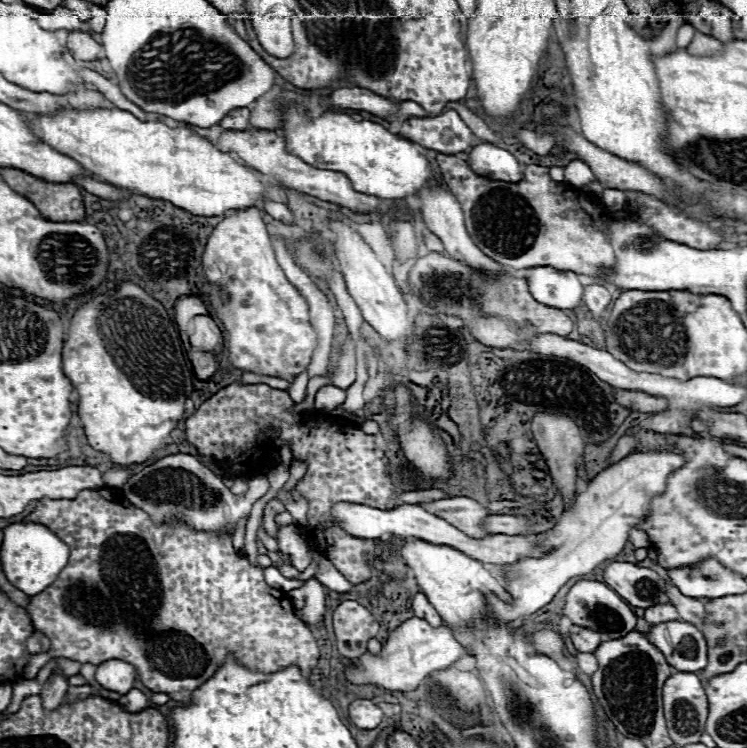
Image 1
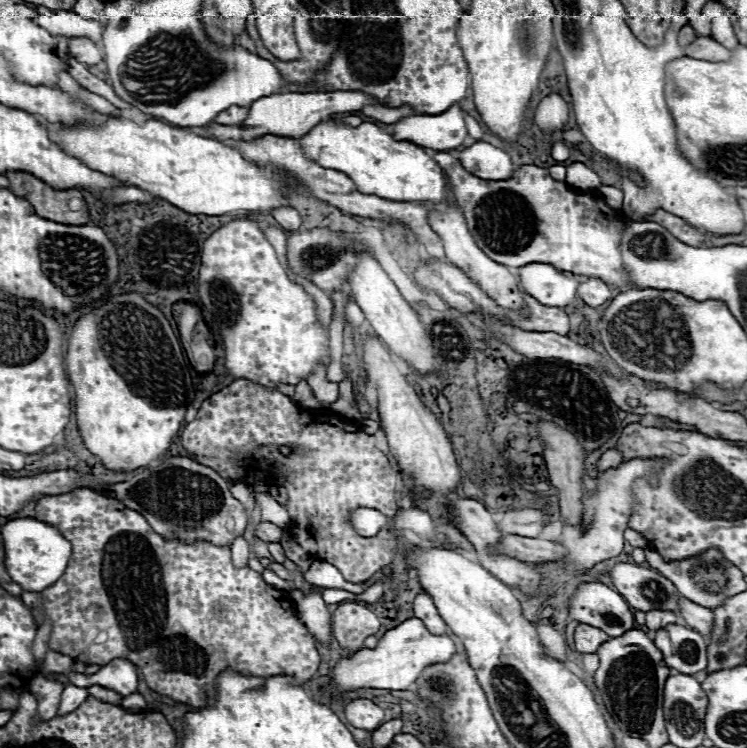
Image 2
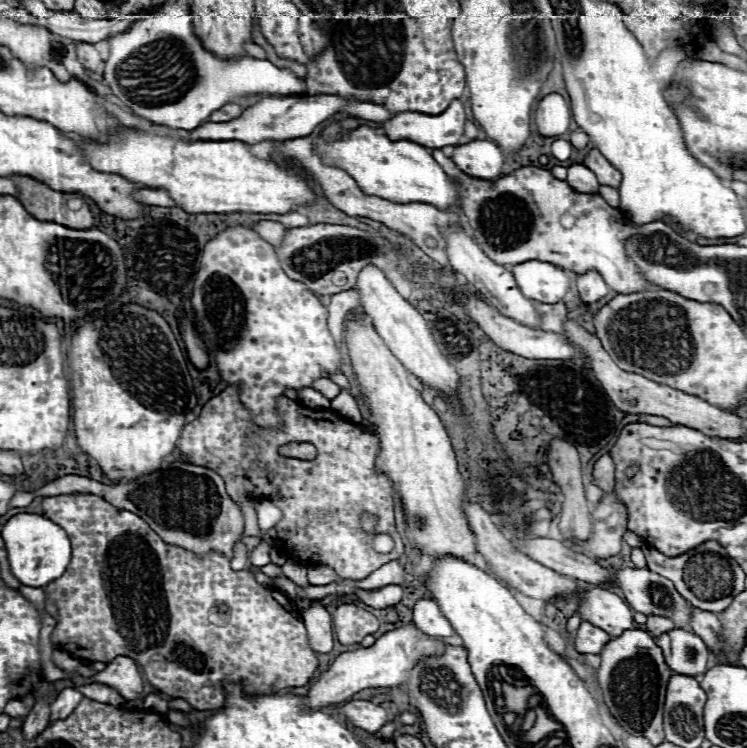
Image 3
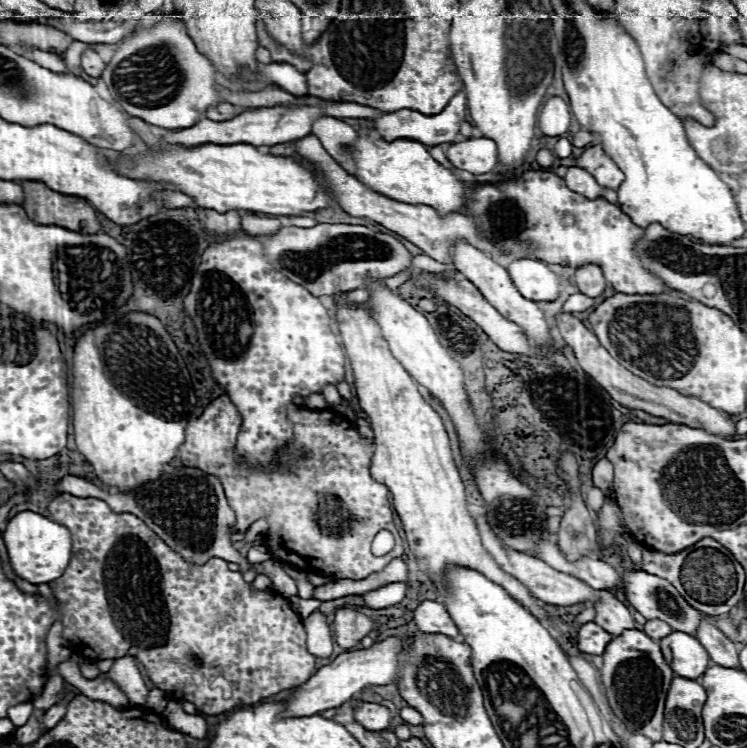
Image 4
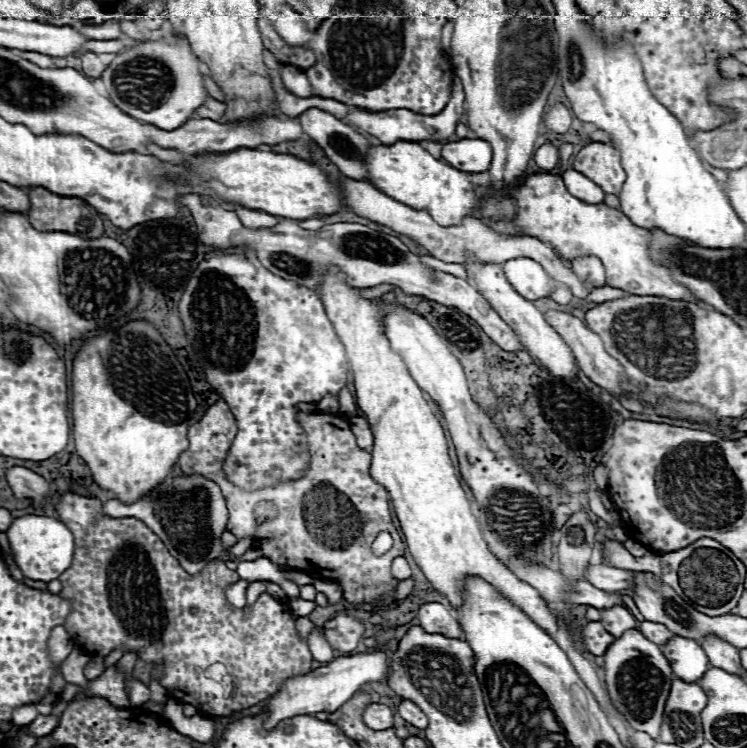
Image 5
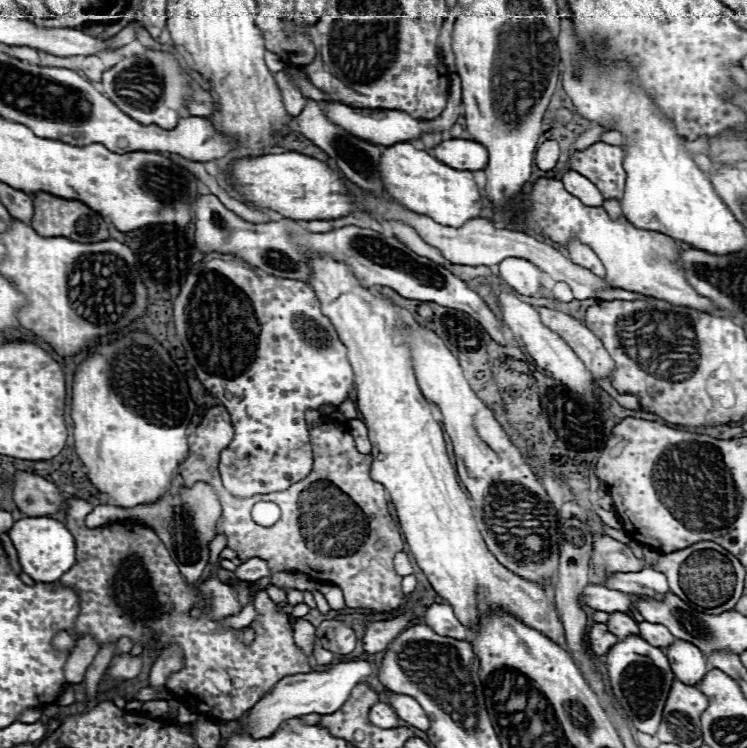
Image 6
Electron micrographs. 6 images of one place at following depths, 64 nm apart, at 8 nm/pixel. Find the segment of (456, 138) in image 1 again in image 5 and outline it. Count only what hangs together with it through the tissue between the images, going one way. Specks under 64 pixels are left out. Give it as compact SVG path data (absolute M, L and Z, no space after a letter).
M454 78L454 90L446 104L446 108L440 114L434 116L422 116L410 110L386 110L386 112L366 112L366 110L354 110L346 114L346 122L354 128L360 128L372 136L376 136L382 144L394 144L398 140L446 140L454 134L456 124L460 122L464 114L464 90L458 78Z

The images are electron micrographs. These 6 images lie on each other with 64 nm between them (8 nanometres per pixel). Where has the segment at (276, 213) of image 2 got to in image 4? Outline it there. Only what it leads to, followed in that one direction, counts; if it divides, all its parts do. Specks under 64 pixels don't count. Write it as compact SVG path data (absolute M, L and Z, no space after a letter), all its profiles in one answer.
M284 216L282 222L284 222L284 224L294 224L294 226L298 226L298 228L312 228L314 224L318 224L318 222L316 222L314 218L310 218L310 216Z

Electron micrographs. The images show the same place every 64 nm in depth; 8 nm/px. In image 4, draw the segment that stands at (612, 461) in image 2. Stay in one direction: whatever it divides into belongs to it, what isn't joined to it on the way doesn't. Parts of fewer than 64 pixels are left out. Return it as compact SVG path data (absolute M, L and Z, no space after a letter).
M600 458L592 470L594 486L600 488L604 494L612 492L612 480L614 480L614 468L606 458Z

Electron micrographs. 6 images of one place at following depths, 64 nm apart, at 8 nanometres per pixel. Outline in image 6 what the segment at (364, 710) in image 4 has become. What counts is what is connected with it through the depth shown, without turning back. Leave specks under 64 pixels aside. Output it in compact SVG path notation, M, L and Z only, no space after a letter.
M378 702L378 704L374 704L370 708L368 722L378 726L378 728L396 728L398 726L398 716L396 716L396 712L388 704Z

